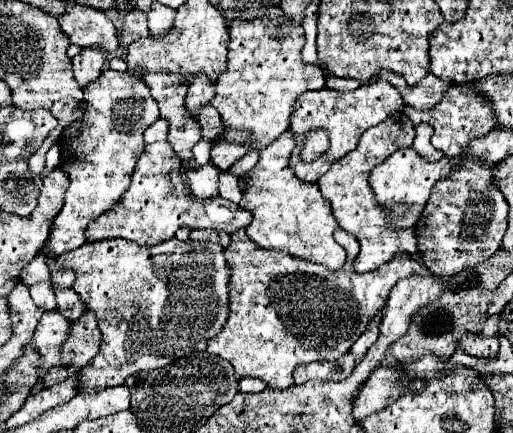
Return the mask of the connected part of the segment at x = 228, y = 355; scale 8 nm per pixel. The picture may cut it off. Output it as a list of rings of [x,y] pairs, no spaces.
[[[237,230],[231,234],[231,244],[225,248],[225,258],[231,268],[229,280],[229,318],[225,328],[207,344],[207,352],[221,356],[231,362],[235,368],[235,376],[241,380],[245,376],[259,378],[267,384],[267,388],[287,390],[293,386],[293,372],[301,364],[309,362],[329,362],[337,360],[355,344],[355,340],[365,332],[367,324],[377,316],[377,312],[385,306],[391,288],[407,276],[429,276],[431,272],[411,260],[409,256],[397,256],[391,264],[385,264],[369,274],[359,274],[353,270],[353,260],[359,254],[359,242],[353,234],[345,230],[335,232],[335,240],[347,250],[347,262],[339,270],[329,270],[321,264],[305,264],[303,260],[293,260],[285,256],[285,252],[269,252],[257,248],[245,230]]]

